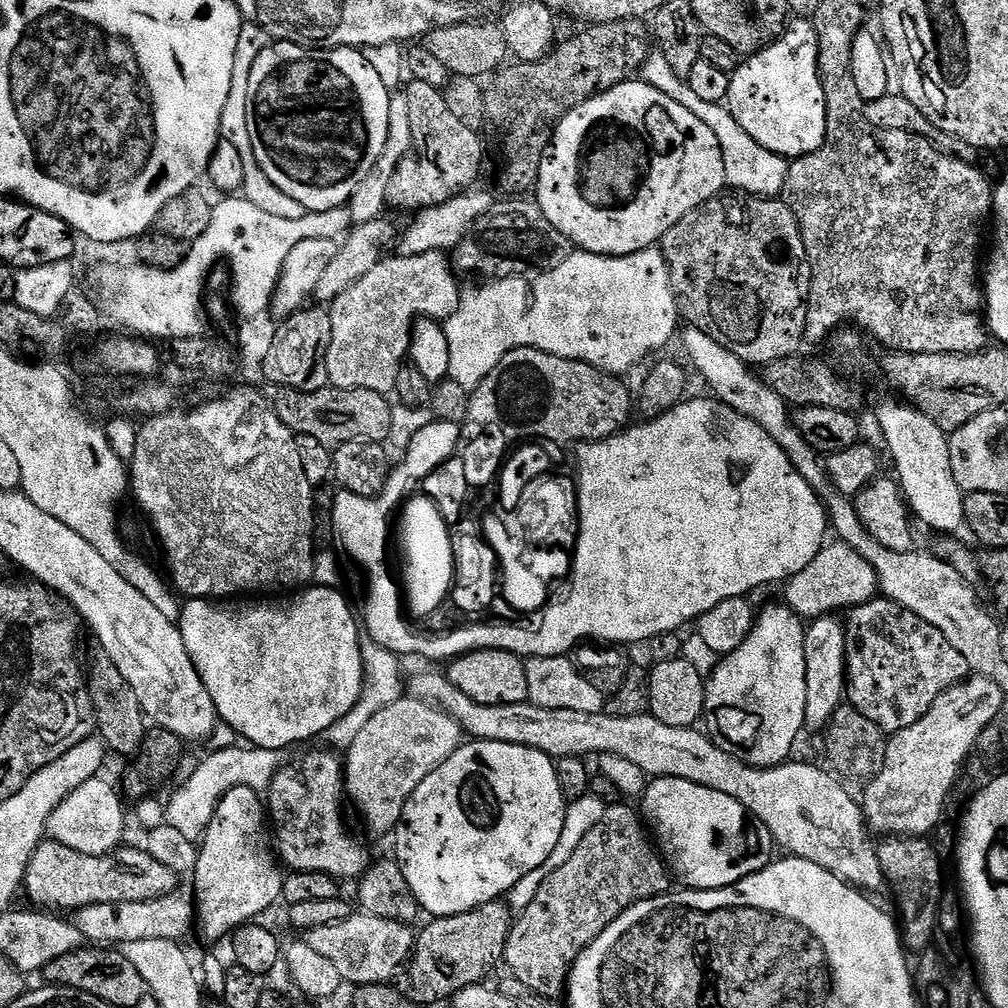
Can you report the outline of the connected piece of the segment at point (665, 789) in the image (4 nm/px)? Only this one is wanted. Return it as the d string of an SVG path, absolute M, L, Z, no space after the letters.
M657 776L649 783L639 801L638 808L643 819L650 822L655 843L663 859L667 861L671 871L677 877L680 875L688 883L685 885L689 889L729 888L731 884L737 884L742 878L755 872L761 872L774 859L772 835L762 826L751 828L748 825L750 813L742 806L742 802L730 798L730 794L722 794L718 790L698 786L698 782L686 782L686 778Z

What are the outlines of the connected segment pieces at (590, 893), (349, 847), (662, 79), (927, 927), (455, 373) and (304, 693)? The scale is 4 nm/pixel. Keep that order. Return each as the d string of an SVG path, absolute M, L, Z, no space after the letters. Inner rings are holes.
M624 804L605 807L602 822L598 822L598 826L594 826L594 830L590 830L582 842L578 842L578 850L574 850L574 854L570 854L562 866L552 868L549 876L541 884L535 885L536 893L530 906L526 906L526 910L519 913L509 927L503 963L508 964L507 971L513 977L540 995L565 991L576 960L597 940L602 930L610 926L610 922L614 922L630 906L663 896L673 887L669 865L654 847L641 813L632 808Z
M327 751L312 752L309 756L294 761L293 764L285 763L273 778L272 786L266 792L266 808L270 813L271 827L274 829L274 848L279 859L291 871L330 874L341 882L347 880L356 882L373 863L374 856L368 853L367 846L358 837L348 833L348 828L344 825L344 800L346 804L344 764L341 757L340 760L336 757L339 755L335 751Z
M660 50L653 51L649 55L648 61L645 62L642 69L642 80L653 90L661 92L667 99L678 102L682 106L686 106L686 110L698 114L698 118L702 118L702 122L706 122L706 126L710 126L710 130L714 130L726 166L726 181L731 187L732 184L736 187L733 189L737 193L772 198L779 197L783 193L789 161L770 150L760 148L758 142L754 142L750 138L750 134L746 134L746 130L742 130L742 126L738 126L738 122L723 103L711 104L710 101L703 100L688 85L689 81L685 77L674 74L674 70L670 70L670 65Z
M889 835L879 841L876 853L884 868L884 879L896 891L896 904L900 907L898 927L902 933L905 949L920 954L935 941L939 922L940 900L946 889L944 868L940 856L928 838L919 836Z
M653 246L635 252L629 256L599 256L593 252L573 251L566 258L566 262L562 262L562 266L558 266L549 272L542 272L535 276L507 276L504 280L493 280L491 282L481 283L481 288L476 288L473 292L465 291L460 297L460 305L458 310L454 310L451 318L443 321L446 341L449 342L450 348L450 366L448 376L467 390L476 389L478 385L484 381L490 374L490 370L494 370L494 366L498 366L498 362L502 362L502 358L506 358L506 354L510 354L519 348L537 348L546 354L554 354L558 358L566 358L567 360L577 360L583 364L589 364L599 370L599 372L607 372L610 376L617 378L623 377L623 372L628 372L631 368L636 368L651 352L656 352L659 348L664 348L672 340L672 335L676 332L676 316L678 320L678 301L676 291L672 289L672 279L670 278L670 270L668 263L664 257L663 251L659 247Z
M308 586L287 598L240 598L235 602L221 602L216 598L192 598L181 607L178 625L182 640L210 698L213 699L217 717L225 725L231 727L237 737L244 739L245 736L248 739L245 741L249 745L269 748L271 752L280 752L291 744L300 744L303 740L314 739L315 736L323 737L328 728L334 726L334 722L338 722L338 718L350 714L352 707L359 702L364 689L362 650L360 649L362 628L357 617L356 620L352 617L352 608L341 592L335 588Z

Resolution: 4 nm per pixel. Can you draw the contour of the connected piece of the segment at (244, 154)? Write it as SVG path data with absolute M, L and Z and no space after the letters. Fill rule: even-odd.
M246 24L240 29L239 46L235 56L235 70L231 78L230 95L223 107L222 118L220 119L220 132L223 139L228 140L241 155L243 164L243 186L242 194L245 199L254 203L266 214L275 215L283 219L299 219L307 215L305 207L300 202L295 202L294 198L283 194L265 176L265 172L257 164L254 158L253 146L250 145L249 132L249 88L250 72L253 70L254 62L257 61L258 54L269 47L272 43L271 36L264 28L256 25Z

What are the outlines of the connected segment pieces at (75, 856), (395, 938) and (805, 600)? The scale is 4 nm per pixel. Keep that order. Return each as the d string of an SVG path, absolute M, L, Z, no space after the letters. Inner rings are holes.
M48 838L30 858L22 888L25 893L28 891L29 898L36 903L33 905L41 909L79 910L95 904L146 902L171 896L177 891L176 880L177 873L172 872L170 866L162 866L162 862L158 862L158 858L146 850L140 849L139 852L136 848L124 846L106 856L91 856L70 850L70 846L62 846L57 840Z
M350 914L345 920L307 929L306 943L334 962L341 981L348 983L349 980L352 986L389 983L391 976L395 977L412 959L416 947L413 929L396 920L359 915Z
M839 540L833 541L833 544L832 542L825 543L820 553L814 558L814 562L810 562L810 566L806 566L806 570L802 570L797 576L793 576L791 580L787 581L783 588L783 603L801 618L819 618L839 613L841 611L839 608L846 610L859 607L861 604L866 604L875 599L879 593L879 584L874 568L849 544L842 543Z

